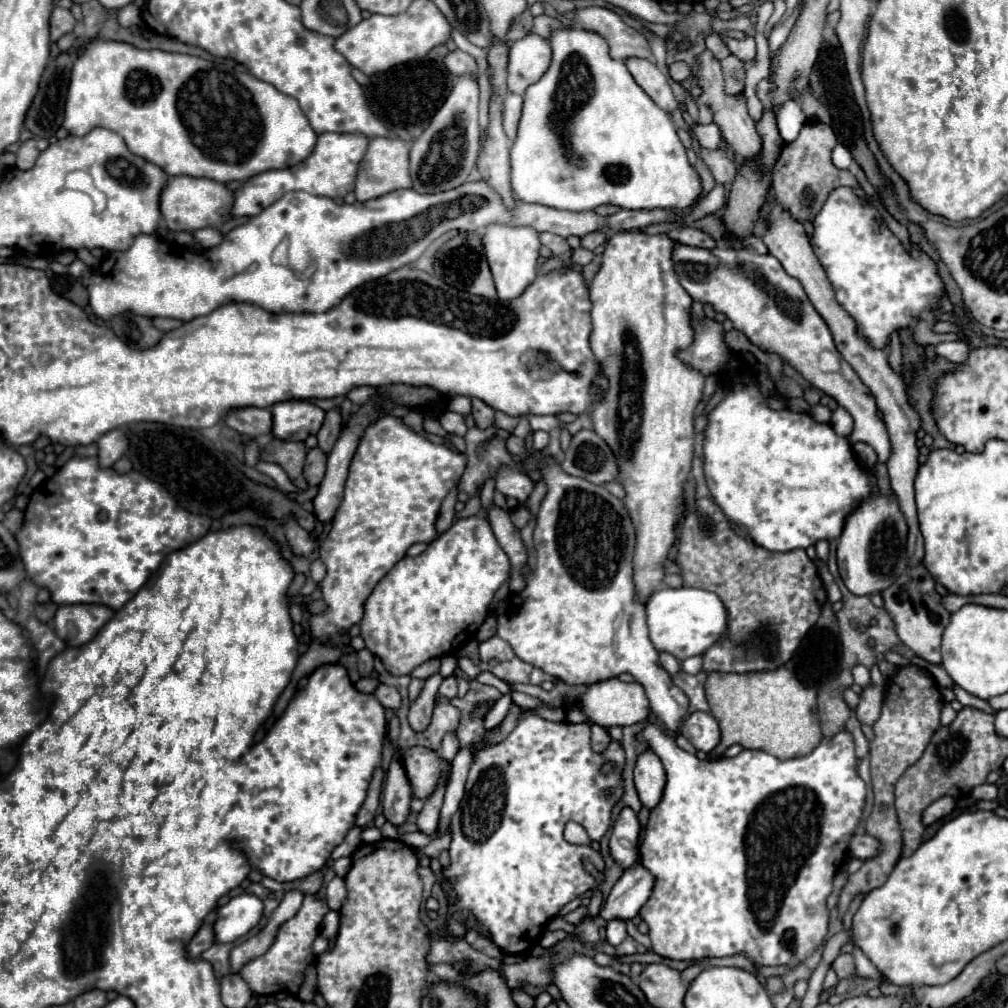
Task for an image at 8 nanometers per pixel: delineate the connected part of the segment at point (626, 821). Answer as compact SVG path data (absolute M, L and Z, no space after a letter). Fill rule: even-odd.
M625 806L619 818L615 820L613 834L611 834L611 854L623 868L629 868L639 858L639 852L637 852L639 832L641 828L639 828L637 814Z

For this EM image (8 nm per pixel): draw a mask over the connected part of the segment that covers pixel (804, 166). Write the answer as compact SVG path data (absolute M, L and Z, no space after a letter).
M807 122L799 134L799 138L791 144L785 144L781 156L773 168L773 190L777 202L787 208L799 222L813 220L827 200L829 192L837 186L851 186L859 188L857 178L849 170L839 170L831 162L831 150L837 146L835 132L823 122Z

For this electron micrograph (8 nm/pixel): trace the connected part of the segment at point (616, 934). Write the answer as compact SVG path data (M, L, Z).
M615 918L615 920L609 920L609 922L607 922L607 940L609 940L613 946L621 944L621 942L625 940L625 936L627 936L625 920Z

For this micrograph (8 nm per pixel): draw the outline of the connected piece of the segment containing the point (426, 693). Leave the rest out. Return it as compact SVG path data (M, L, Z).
M433 674L431 678L427 678L421 694L411 702L409 722L411 722L413 730L425 730L427 724L431 722L431 714L435 708L435 698L437 698L437 690L441 686L441 680L443 678L439 674Z

